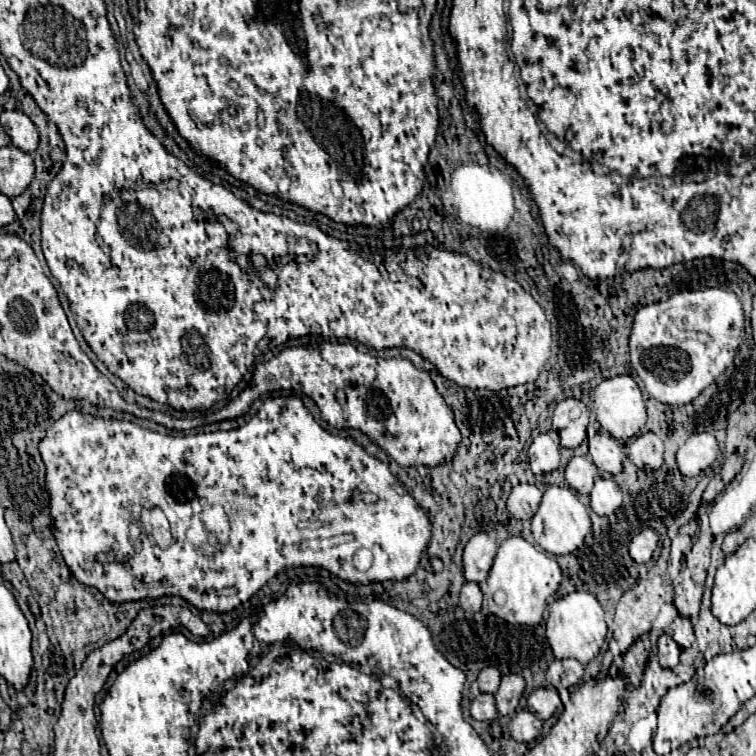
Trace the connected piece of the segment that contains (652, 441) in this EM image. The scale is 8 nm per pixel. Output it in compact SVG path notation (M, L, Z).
M639 434L629 446L629 460L643 470L657 470L663 464L663 442L657 434Z

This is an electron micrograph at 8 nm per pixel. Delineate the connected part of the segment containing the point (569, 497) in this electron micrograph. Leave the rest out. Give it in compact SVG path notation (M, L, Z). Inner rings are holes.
M549 486L531 520L531 532L535 542L549 554L569 554L583 546L585 536L591 532L591 520L577 494L573 494L567 486Z

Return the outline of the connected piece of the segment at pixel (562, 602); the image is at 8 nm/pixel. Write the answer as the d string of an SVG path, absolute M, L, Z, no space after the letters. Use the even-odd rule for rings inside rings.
M571 592L559 600L553 600L549 604L545 636L551 644L555 658L575 658L581 664L591 662L599 654L607 636L607 624L601 604L591 592Z

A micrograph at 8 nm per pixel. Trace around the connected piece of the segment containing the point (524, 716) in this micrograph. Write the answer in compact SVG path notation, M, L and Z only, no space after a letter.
M519 710L509 722L509 732L513 740L527 744L541 736L541 726L543 722L537 716L533 716L529 710Z

